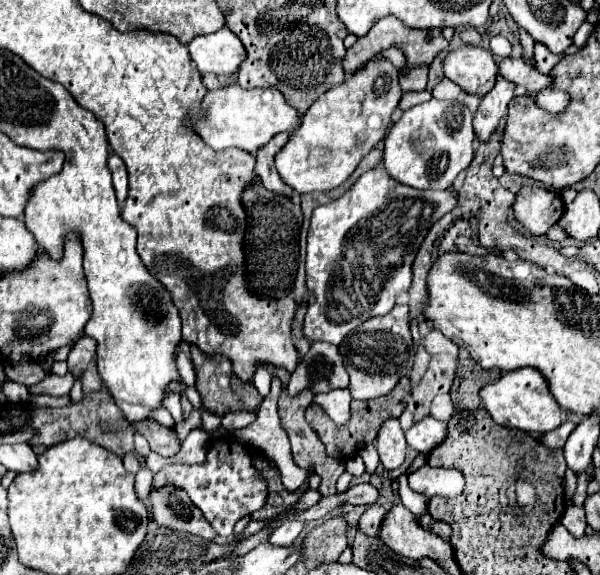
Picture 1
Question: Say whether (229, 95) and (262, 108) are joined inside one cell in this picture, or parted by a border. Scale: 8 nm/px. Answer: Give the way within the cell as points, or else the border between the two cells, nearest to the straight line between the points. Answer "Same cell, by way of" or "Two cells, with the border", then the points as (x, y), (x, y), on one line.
Same cell, by way of (243, 110)

